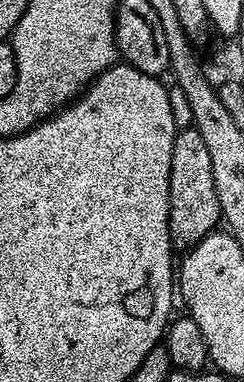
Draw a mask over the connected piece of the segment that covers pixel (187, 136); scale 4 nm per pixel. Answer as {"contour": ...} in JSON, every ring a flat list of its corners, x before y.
{"contour":[[193,126,177,130,174,149,170,157,170,237,177,252,186,253,202,237,217,230,222,216,215,192,210,152,202,136]]}

